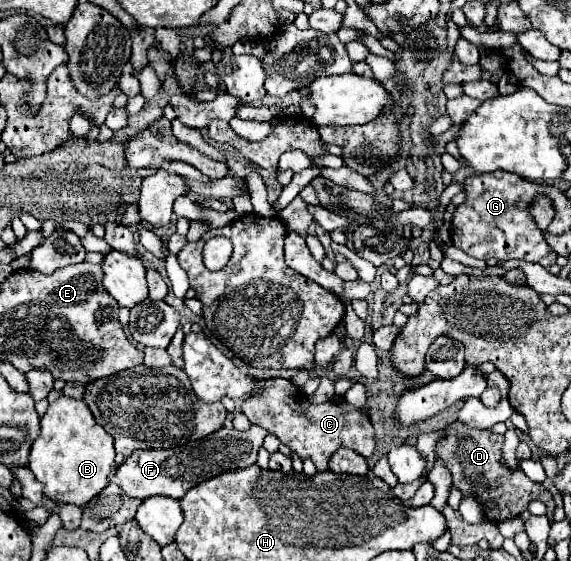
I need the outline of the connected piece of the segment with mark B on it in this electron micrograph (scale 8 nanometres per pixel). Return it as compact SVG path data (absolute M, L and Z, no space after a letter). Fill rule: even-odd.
M59 396L41 418L41 432L31 444L29 468L45 486L43 496L57 504L85 506L107 484L115 466L113 438L93 420L87 404L69 396Z

